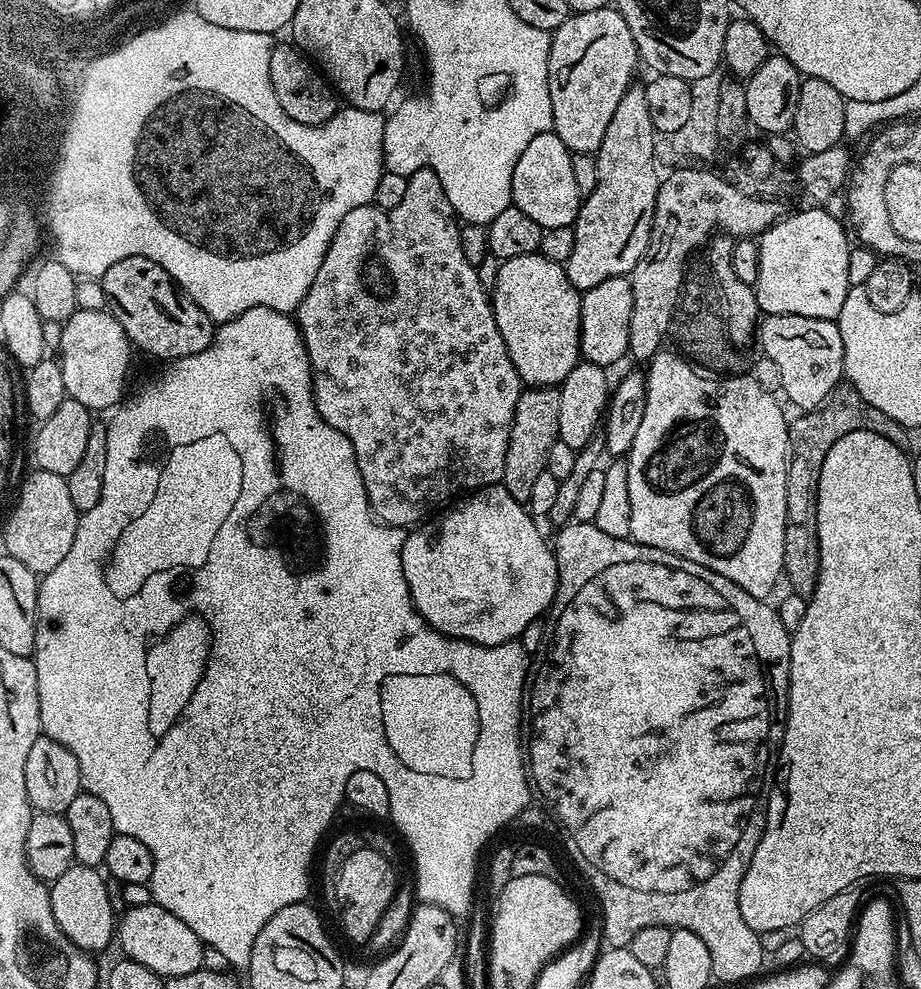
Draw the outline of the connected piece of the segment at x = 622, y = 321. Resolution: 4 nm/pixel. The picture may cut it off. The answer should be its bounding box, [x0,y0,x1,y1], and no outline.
[580,276,634,370]

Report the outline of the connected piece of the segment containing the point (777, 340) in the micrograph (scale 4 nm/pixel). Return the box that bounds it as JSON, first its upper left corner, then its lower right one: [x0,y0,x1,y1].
[758,315,844,410]

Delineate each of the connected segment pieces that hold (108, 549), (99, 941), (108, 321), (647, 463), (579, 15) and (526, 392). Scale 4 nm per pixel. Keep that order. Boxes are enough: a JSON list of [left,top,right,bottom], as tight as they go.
[[36,308,530,970],[50,863,118,954],[58,310,134,414],[626,350,790,600],[548,6,638,154],[501,388,561,505]]

